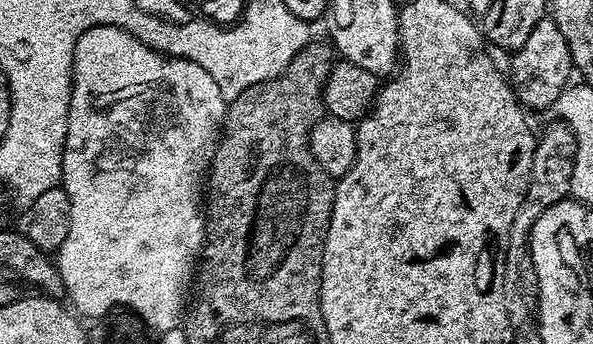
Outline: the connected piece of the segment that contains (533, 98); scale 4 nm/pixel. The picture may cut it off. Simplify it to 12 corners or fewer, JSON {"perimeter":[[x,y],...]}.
{"perimeter":[[551,19],[512,53],[507,76],[526,109],[550,108],[575,69]]}

